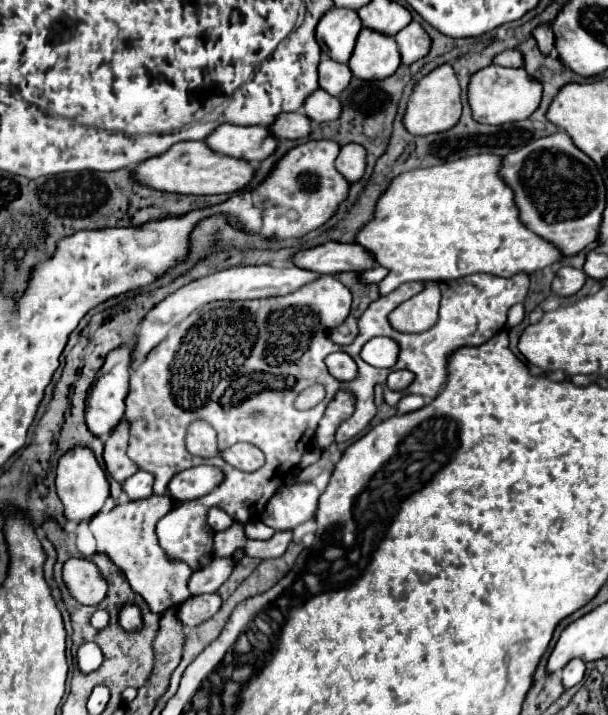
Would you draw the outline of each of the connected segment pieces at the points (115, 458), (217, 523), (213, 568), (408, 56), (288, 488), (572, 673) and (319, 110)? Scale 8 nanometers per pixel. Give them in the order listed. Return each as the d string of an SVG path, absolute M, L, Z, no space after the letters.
M123 418L117 424L117 428L113 428L113 432L107 436L103 452L107 470L117 482L125 482L139 470L127 456L127 442L129 442L129 422Z
M217 506L209 508L209 512L207 512L207 520L209 520L209 524L213 526L215 532L217 532L217 530L223 530L223 528L229 528L231 522L233 522L233 520L231 520L221 508L217 508Z
M213 558L213 562L209 566L205 566L201 572L193 572L199 574L199 578L191 576L189 588L191 594L205 594L205 592L217 592L217 588L229 578L229 574L233 572L233 558Z
M409 22L409 26L395 36L403 64L411 64L423 58L431 48L431 38L419 22Z
M283 484L265 506L261 522L275 530L293 530L297 524L313 518L321 492L315 484Z
M571 660L565 670L561 670L561 678L563 678L563 686L565 688L573 688L575 684L579 684L583 680L585 674L585 664L581 660Z
M319 88L317 92L309 94L309 100L305 100L303 112L305 116L309 116L313 122L319 122L319 124L337 120L337 116L341 114L341 102Z

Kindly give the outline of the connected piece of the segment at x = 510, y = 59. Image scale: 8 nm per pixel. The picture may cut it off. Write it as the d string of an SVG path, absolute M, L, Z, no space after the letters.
M503 50L493 58L493 64L497 66L511 66L511 68L521 68L523 66L523 56L519 50Z

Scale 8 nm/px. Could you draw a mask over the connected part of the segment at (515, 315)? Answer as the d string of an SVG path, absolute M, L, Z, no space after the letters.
M515 304L511 310L509 310L509 320L507 320L507 326L513 328L517 324L521 324L525 318L525 310L523 310L523 304Z

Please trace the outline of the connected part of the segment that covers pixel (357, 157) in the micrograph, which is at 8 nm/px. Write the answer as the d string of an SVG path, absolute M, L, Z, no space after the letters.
M361 144L341 146L335 166L347 178L347 182L357 182L365 172L365 148L361 148Z

